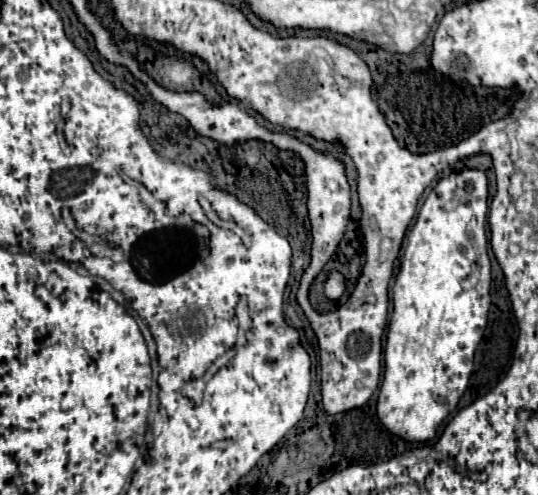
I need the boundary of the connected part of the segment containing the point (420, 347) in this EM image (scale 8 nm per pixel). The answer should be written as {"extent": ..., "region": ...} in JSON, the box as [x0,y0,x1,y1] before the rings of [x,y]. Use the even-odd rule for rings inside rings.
{"extent":[377,171,491,441],"region":[[[459,171],[459,173],[451,173],[449,177],[443,177],[433,191],[427,195],[417,223],[411,229],[409,237],[407,237],[407,249],[401,261],[401,271],[395,279],[395,287],[393,287],[393,315],[389,321],[389,331],[387,331],[387,343],[385,343],[385,371],[383,371],[383,383],[381,383],[381,391],[379,391],[379,401],[377,401],[377,417],[379,421],[395,435],[407,439],[407,441],[429,441],[435,437],[437,427],[443,423],[443,419],[455,409],[455,405],[459,403],[461,395],[467,389],[469,383],[469,375],[473,371],[473,355],[475,349],[483,337],[483,329],[487,325],[487,313],[491,307],[491,297],[489,297],[489,289],[491,289],[491,261],[487,255],[487,237],[485,237],[485,223],[487,223],[487,177],[483,171]]]}

